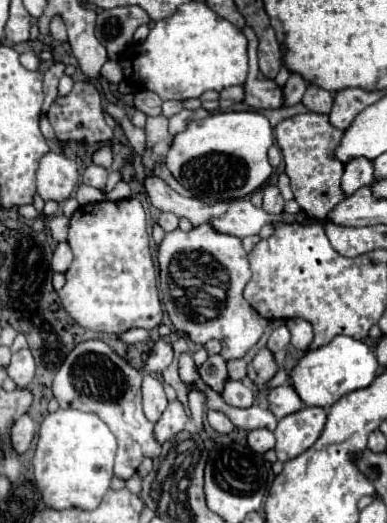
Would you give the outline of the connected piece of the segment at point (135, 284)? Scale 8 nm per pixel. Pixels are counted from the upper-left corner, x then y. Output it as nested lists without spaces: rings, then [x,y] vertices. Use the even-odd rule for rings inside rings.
[[[125,198],[125,200],[103,200],[97,204],[83,206],[71,216],[69,236],[67,242],[73,250],[73,264],[65,272],[65,286],[61,288],[61,304],[63,308],[87,330],[105,332],[105,334],[119,334],[131,328],[145,328],[153,330],[161,324],[163,308],[157,294],[157,276],[149,248],[149,234],[147,234],[147,216],[139,200]]]

